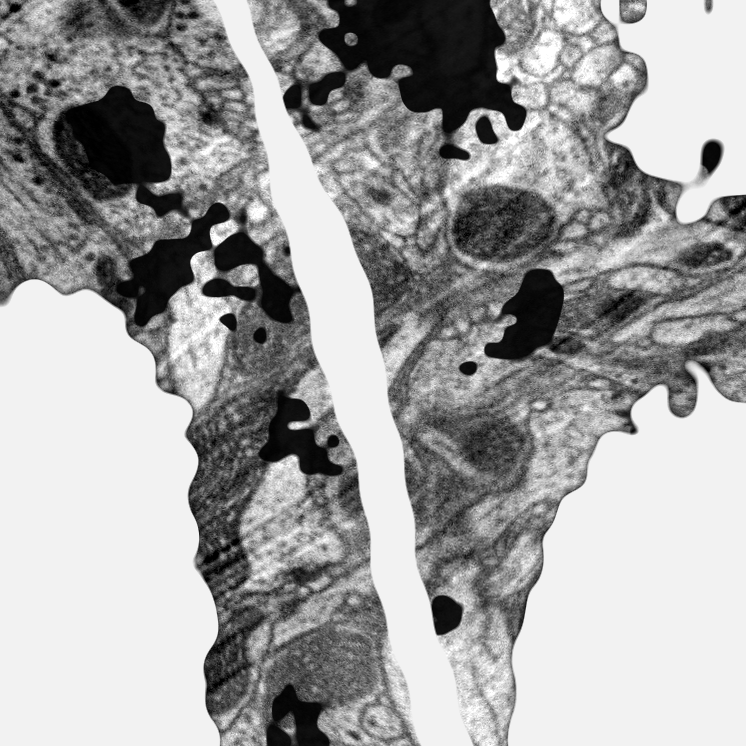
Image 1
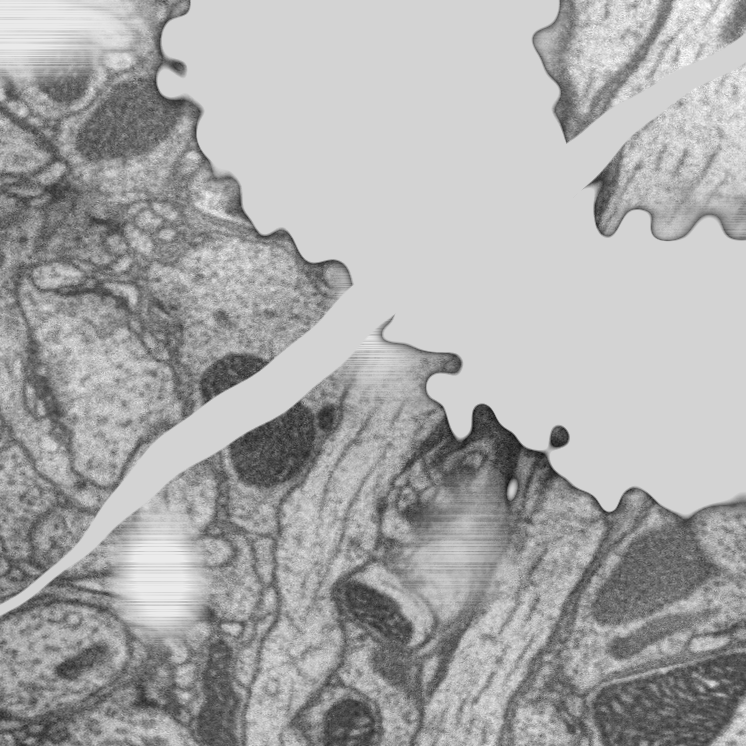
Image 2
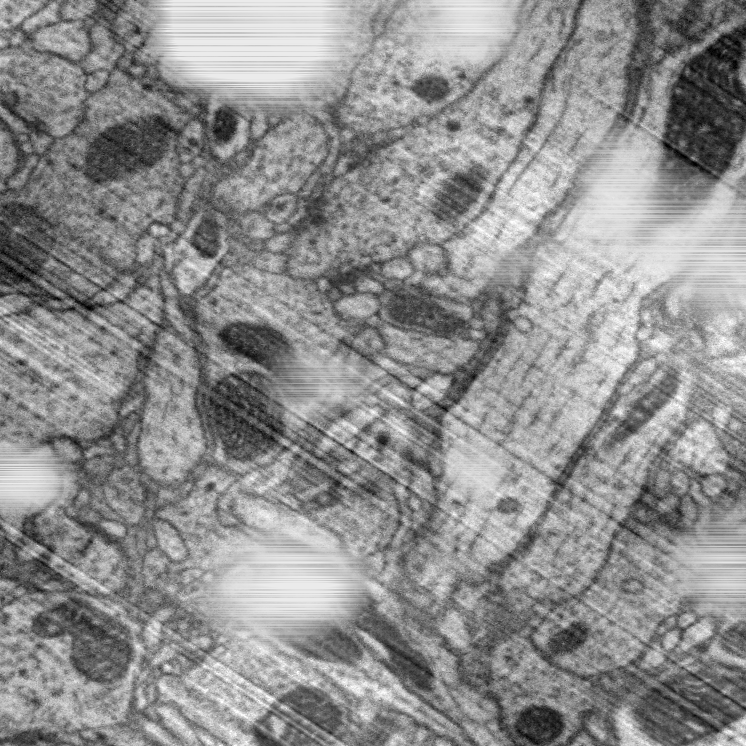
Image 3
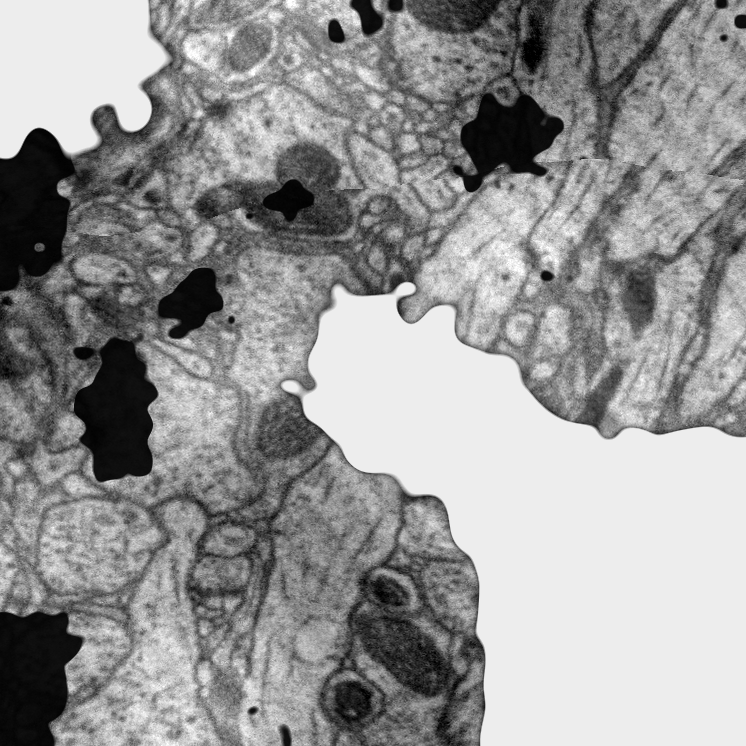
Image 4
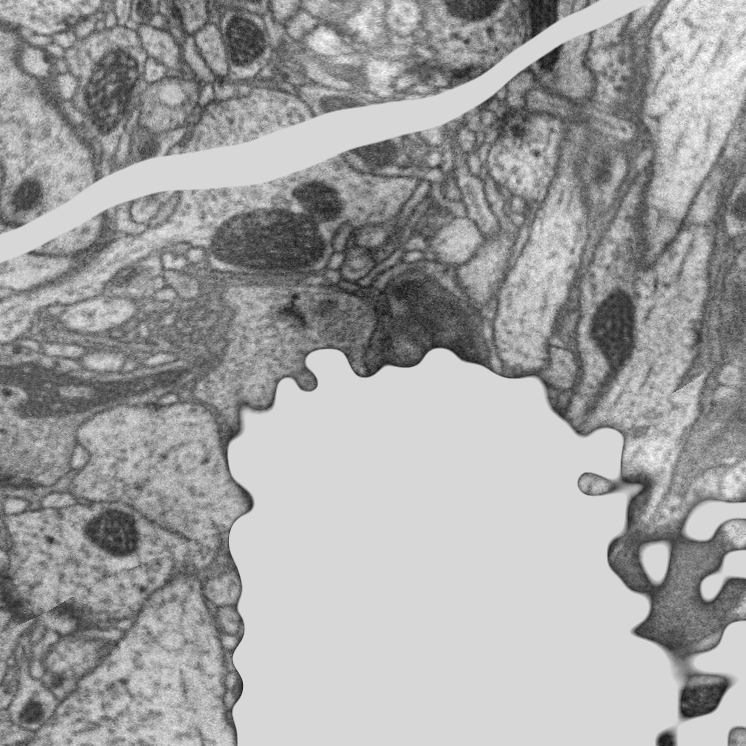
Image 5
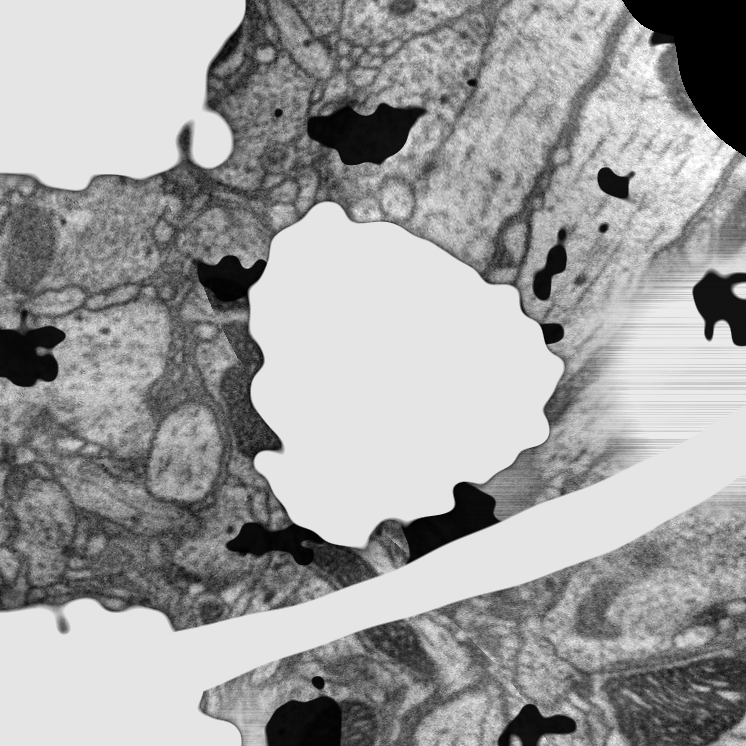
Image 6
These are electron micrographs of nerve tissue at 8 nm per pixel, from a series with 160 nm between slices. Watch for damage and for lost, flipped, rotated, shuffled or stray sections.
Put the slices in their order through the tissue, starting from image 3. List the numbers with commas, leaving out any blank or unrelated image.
3, 6, 2, 4, 5, 1

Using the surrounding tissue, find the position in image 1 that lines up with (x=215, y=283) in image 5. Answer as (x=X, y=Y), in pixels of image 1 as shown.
(x=558, y=269)

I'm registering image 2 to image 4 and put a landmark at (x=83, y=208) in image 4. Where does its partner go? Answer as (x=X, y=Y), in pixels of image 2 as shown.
(x=94, y=203)

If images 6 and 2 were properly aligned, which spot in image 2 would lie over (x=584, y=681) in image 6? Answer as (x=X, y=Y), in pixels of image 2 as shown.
(x=590, y=701)

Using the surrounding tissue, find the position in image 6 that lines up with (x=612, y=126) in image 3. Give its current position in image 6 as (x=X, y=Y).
(x=582, y=92)

